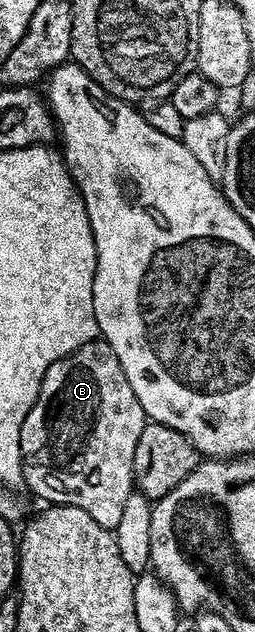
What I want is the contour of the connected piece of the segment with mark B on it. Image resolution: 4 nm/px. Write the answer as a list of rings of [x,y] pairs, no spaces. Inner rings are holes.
[[[100,337],[74,349],[74,353],[54,361],[54,365],[46,369],[38,397],[30,413],[26,413],[26,421],[22,421],[21,461],[27,490],[45,499],[43,502],[48,505],[65,503],[86,509],[98,525],[115,529],[122,517],[122,509],[126,509],[126,497],[130,497],[134,489],[134,448],[138,445],[138,437],[142,437],[145,422],[142,405],[138,405],[138,397],[134,397],[134,389],[130,389],[130,381],[126,381],[126,373],[122,373],[114,349]]]

